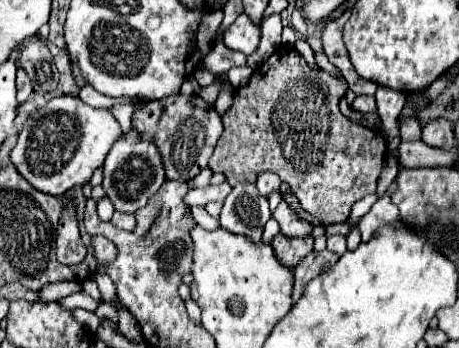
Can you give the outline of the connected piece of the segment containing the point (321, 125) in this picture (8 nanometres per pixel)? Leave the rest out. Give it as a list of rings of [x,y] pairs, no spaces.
[[[293,48],[277,50],[267,62],[255,68],[251,82],[237,88],[231,108],[221,116],[225,132],[221,134],[207,168],[225,174],[231,186],[255,182],[257,174],[271,170],[279,174],[281,182],[289,184],[301,206],[325,224],[345,222],[357,200],[375,192],[381,164],[387,152],[387,142],[381,132],[365,128],[347,120],[339,112],[339,100],[347,90],[347,82],[325,70],[311,68],[303,56]]]

